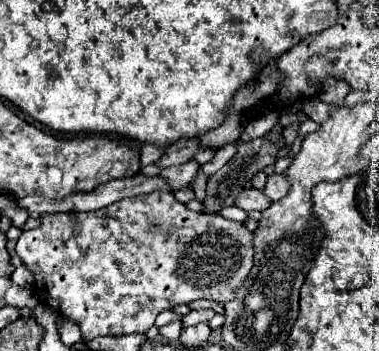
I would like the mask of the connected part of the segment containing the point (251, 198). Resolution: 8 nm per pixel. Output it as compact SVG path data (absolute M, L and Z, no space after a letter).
M244 189L244 191L238 193L238 197L234 199L234 205L240 207L240 209L244 209L244 211L254 211L254 209L264 211L264 209L270 207L270 203L272 203L272 201L270 201L262 191L258 191L258 189Z

